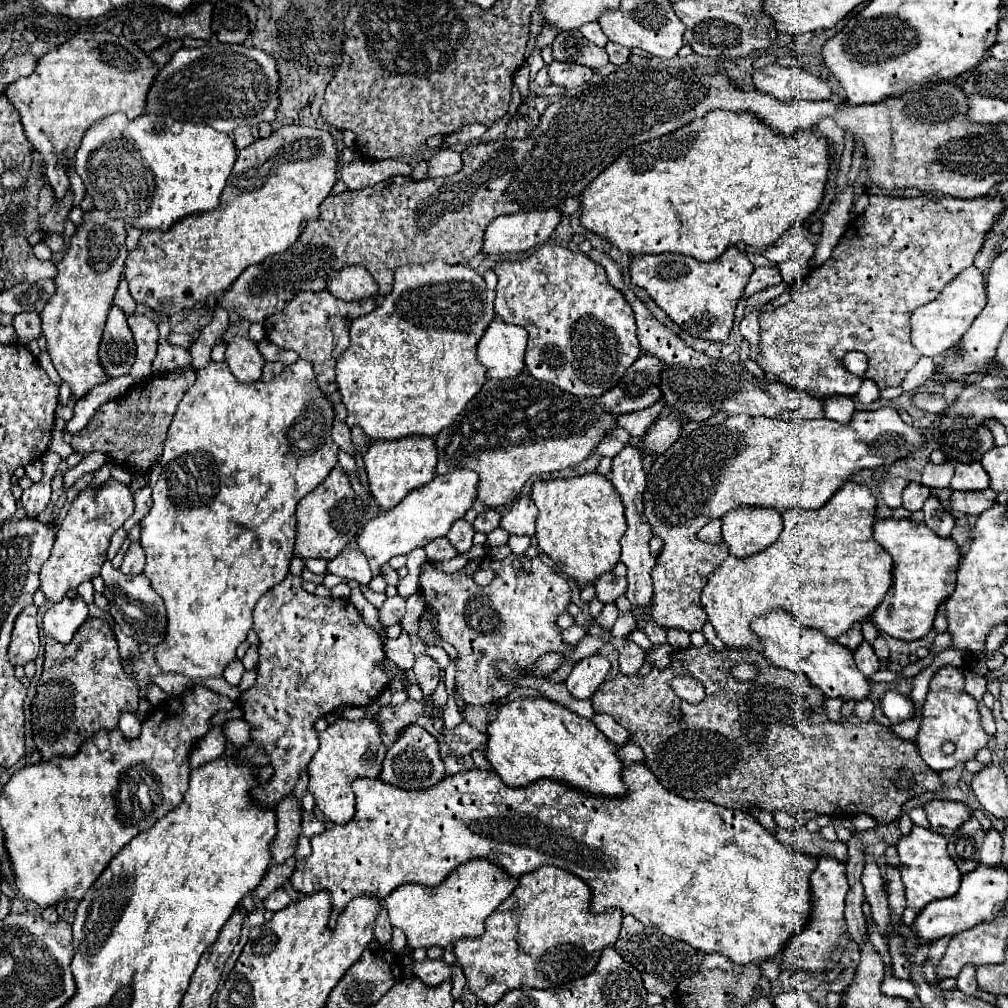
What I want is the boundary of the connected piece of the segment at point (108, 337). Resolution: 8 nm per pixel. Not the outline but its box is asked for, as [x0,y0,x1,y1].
[100,305,136,377]

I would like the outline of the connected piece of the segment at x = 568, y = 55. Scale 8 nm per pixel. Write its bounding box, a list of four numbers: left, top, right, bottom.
[552,31,610,69]

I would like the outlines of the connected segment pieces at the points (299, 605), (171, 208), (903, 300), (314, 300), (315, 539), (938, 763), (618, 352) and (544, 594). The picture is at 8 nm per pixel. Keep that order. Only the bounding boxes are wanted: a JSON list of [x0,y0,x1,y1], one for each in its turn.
[[238,575,390,809],[74,113,238,231],[756,195,1004,399],[264,291,376,395],[294,467,364,559],[916,665,990,771],[494,245,640,397],[420,555,574,705]]

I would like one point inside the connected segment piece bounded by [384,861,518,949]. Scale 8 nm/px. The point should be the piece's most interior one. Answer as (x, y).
(430, 916)

